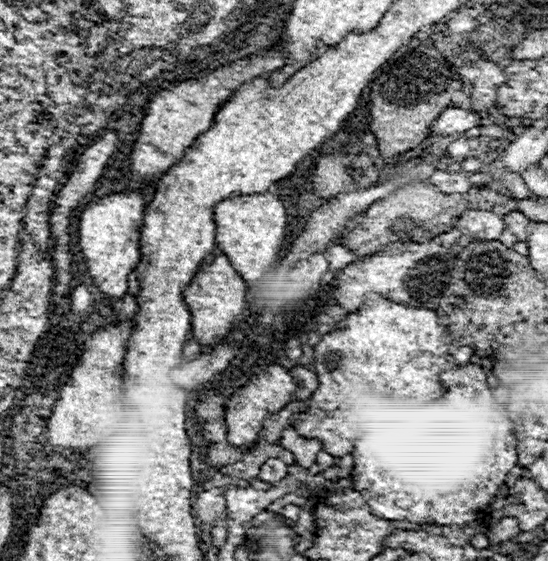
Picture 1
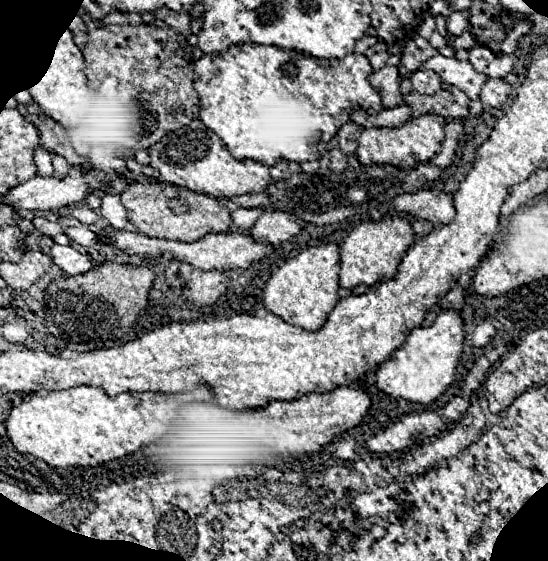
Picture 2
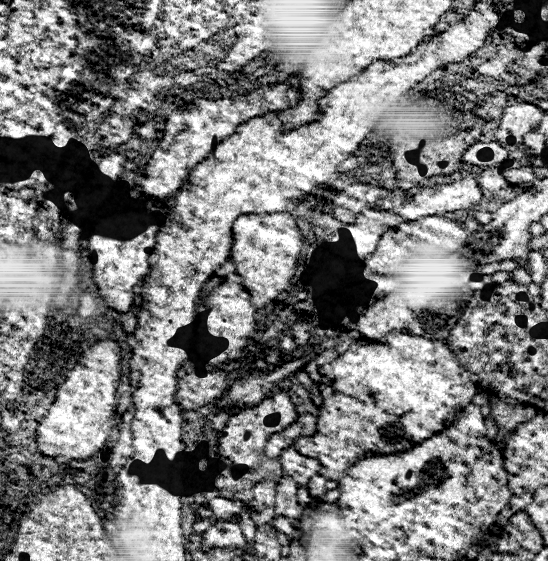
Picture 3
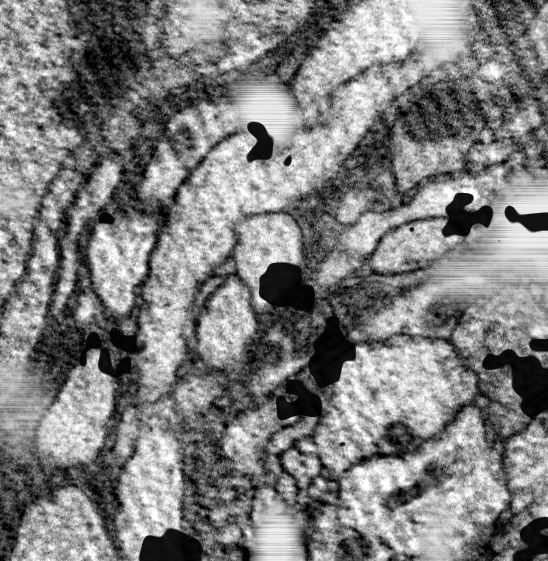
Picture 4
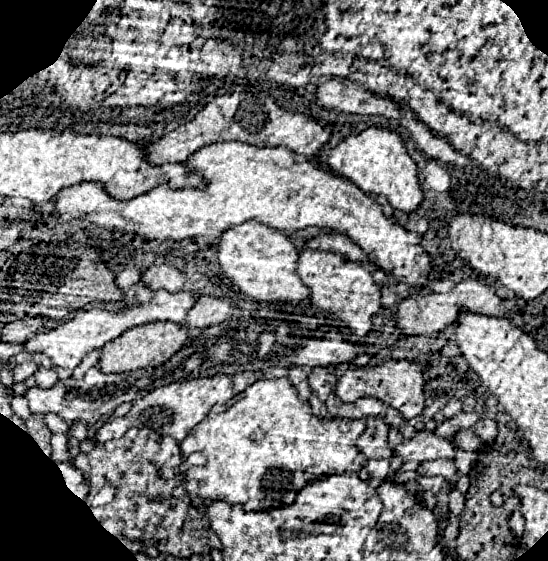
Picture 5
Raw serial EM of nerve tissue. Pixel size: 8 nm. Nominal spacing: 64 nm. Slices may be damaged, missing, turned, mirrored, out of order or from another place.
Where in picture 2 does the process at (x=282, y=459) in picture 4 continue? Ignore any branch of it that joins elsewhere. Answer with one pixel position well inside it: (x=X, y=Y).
(x=387, y=81)

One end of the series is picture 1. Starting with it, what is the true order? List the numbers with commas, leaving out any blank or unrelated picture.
1, 2, 3, 4, 5

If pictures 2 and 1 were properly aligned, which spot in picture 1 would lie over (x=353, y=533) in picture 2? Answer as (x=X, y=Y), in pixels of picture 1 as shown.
(x=69, y=63)

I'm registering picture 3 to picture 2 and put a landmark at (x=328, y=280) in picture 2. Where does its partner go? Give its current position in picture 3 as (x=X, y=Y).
(x=247, y=269)

